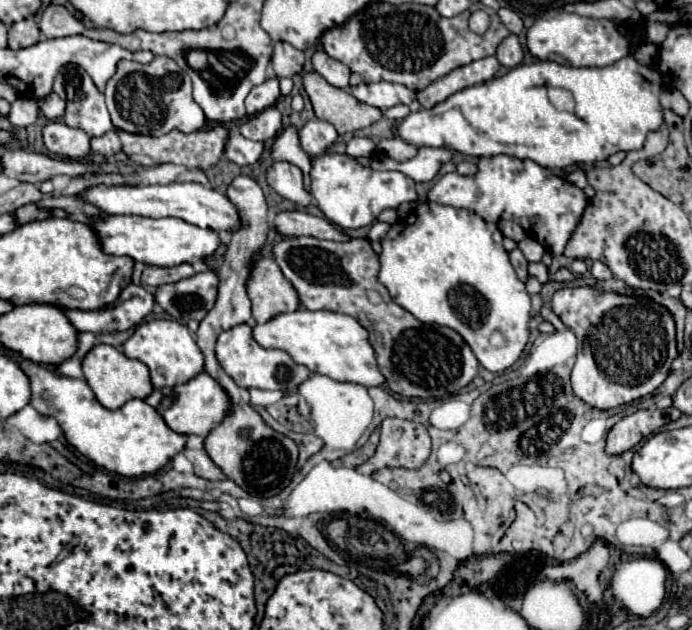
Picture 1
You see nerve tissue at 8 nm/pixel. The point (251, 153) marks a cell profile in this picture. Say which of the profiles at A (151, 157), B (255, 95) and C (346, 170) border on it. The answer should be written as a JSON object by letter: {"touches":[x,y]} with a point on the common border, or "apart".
{"A":{"touches":[224,144]},"B":"apart","C":"apart"}

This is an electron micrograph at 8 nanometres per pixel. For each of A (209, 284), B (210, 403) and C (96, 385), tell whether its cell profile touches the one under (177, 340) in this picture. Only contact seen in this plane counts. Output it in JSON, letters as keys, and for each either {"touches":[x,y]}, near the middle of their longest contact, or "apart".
{"A":{"touches":[179,321]},"B":{"touches":[178,384]},"C":{"touches":[141,362]}}

